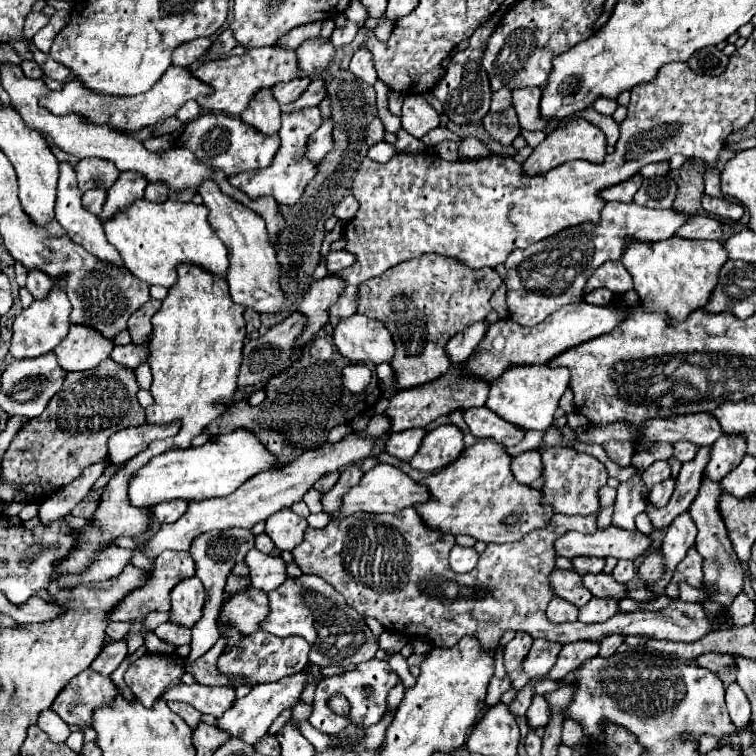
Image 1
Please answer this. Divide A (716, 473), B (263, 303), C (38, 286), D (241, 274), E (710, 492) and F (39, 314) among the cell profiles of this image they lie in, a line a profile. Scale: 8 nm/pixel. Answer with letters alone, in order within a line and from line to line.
A
B D
C
E
F

